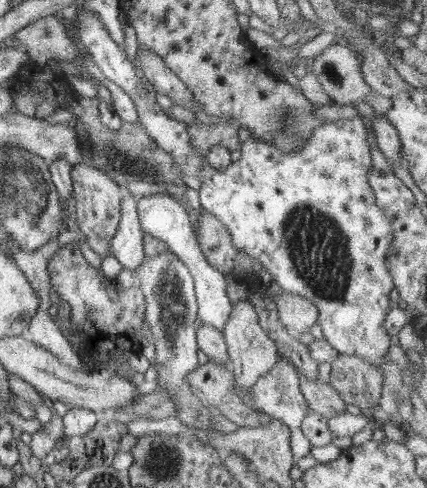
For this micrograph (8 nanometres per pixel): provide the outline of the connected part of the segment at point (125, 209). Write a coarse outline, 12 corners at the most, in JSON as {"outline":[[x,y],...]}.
{"outline":[[121,187],[122,217],[109,252],[136,278],[143,250],[137,197]]}

